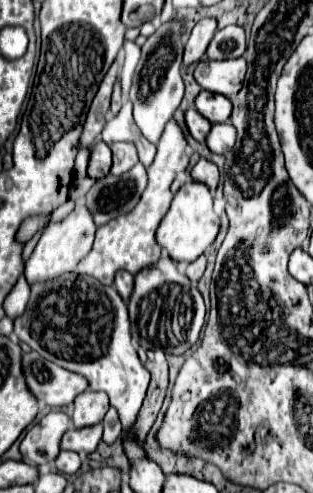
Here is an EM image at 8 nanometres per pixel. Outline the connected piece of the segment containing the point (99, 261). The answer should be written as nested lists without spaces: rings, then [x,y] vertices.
[[[172,118],[166,124],[166,130],[160,138],[156,158],[152,166],[148,168],[148,186],[136,204],[136,208],[124,216],[118,216],[116,220],[100,226],[96,230],[96,240],[92,246],[92,252],[78,264],[78,272],[86,276],[94,276],[100,280],[104,286],[114,286],[114,276],[120,270],[126,270],[130,274],[138,274],[142,268],[156,264],[160,258],[160,244],[156,242],[156,230],[166,216],[170,202],[172,202],[172,192],[170,184],[174,182],[178,172],[184,172],[188,168],[188,142],[184,136],[184,130],[178,126],[178,122]]]

